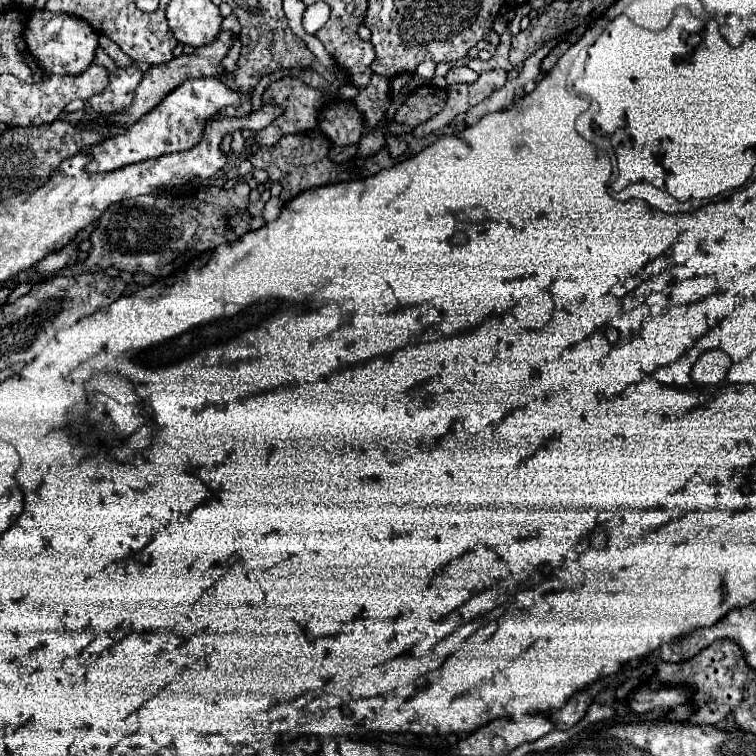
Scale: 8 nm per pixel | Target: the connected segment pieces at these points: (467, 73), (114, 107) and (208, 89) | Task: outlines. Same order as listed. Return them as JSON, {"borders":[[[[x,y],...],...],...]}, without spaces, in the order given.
{"borders":[[[[466,65],[452,67],[452,69],[448,71],[448,75],[446,75],[448,85],[452,85],[452,83],[472,83],[472,81],[476,81],[476,79],[478,79],[478,73],[470,71]]],[[[100,47],[96,49],[96,57],[92,61],[94,65],[102,65],[108,71],[108,87],[100,93],[94,95],[92,99],[88,99],[90,107],[98,113],[98,115],[106,115],[106,113],[118,113],[122,109],[126,109],[132,103],[134,97],[134,89],[142,79],[142,71],[136,67],[116,67],[116,63],[108,57]]],[[[200,77],[200,79],[184,81],[182,85],[178,85],[178,89],[170,91],[150,113],[140,117],[124,133],[108,137],[106,141],[92,147],[94,159],[90,161],[90,165],[86,165],[86,171],[104,173],[104,171],[120,169],[130,163],[160,157],[166,153],[186,151],[200,141],[204,125],[214,113],[218,113],[220,109],[224,109],[228,105],[238,105],[238,103],[240,103],[240,95],[234,93],[232,89],[228,89],[216,77],[210,77],[210,79]]]]}

